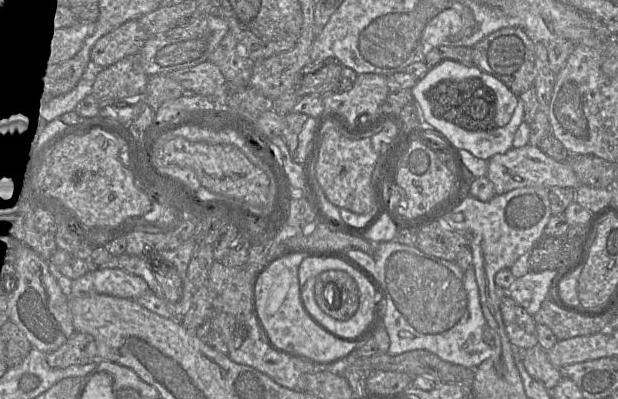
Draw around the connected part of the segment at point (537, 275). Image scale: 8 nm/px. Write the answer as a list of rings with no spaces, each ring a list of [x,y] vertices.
[[[556,270],[529,271],[516,278],[506,294],[533,316],[547,297],[555,272]]]

